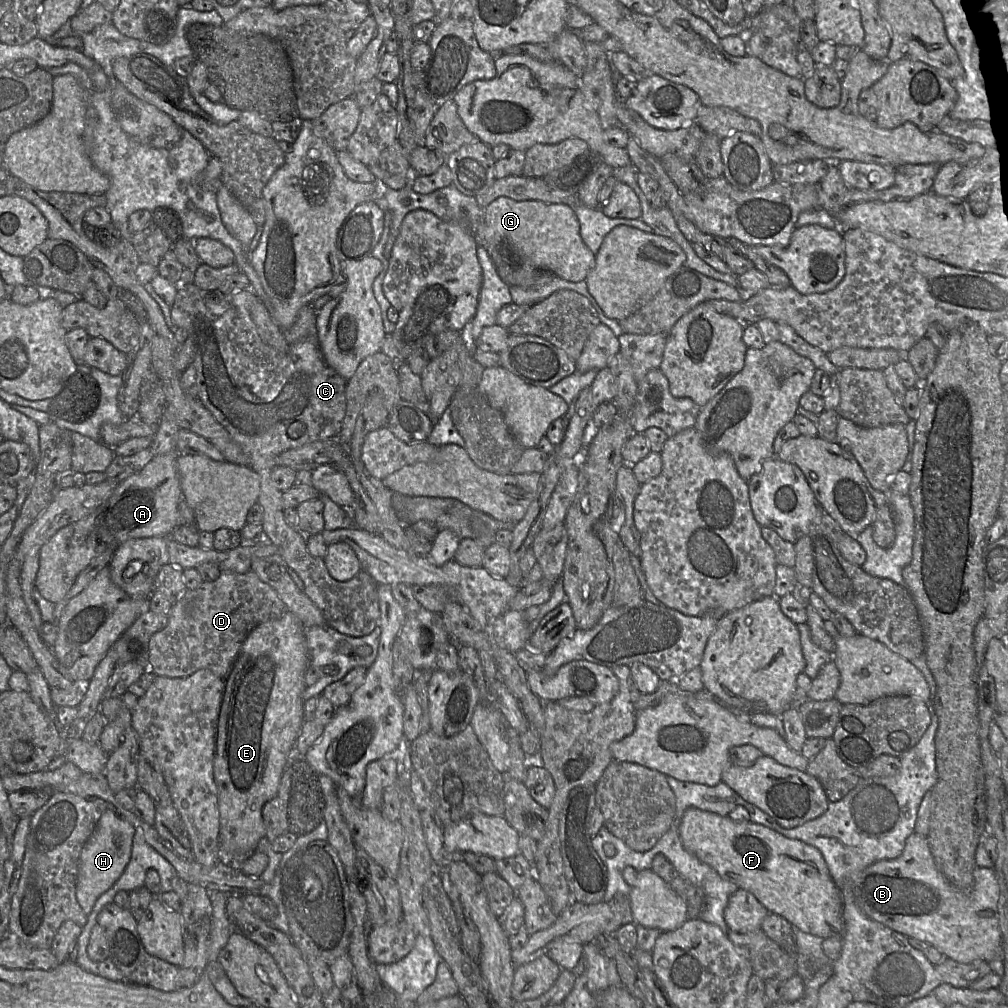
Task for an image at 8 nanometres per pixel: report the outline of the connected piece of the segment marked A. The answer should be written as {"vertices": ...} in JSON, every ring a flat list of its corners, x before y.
{"vertices":[[176,450,171,451,166,454,156,455,150,460,150,462,145,465,139,472,132,474,131,476,127,477,126,479,120,481,116,488,114,489,111,496,104,501,100,506,98,506,91,514,84,517,83,519,71,523,61,529,59,529,39,550,39,568,37,571,36,579,35,579,35,587,40,592,40,594,49,602,54,604,58,603,62,600,65,595,68,593,69,589,72,587,75,579,79,575,81,571,83,571,90,562,100,555,105,550,113,550,119,544,125,542,126,540,133,539,133,538,150,538,150,537,157,537,157,536,170,536,172,530,177,525,180,525,180,512,179,512,179,505,182,500,184,500,183,493,180,487,180,478,177,470,176,465,176,458,178,453]]}

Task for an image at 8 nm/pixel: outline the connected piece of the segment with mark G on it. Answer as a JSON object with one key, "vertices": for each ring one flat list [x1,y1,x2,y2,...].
{"vertices":[[499,197,484,208,485,248,505,245,521,263,571,282,586,280,596,256,583,242,575,209,564,203]]}

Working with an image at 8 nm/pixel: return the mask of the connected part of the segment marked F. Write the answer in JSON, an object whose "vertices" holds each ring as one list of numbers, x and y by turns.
{"vertices":[[690,807,684,812,679,835,685,850,714,869,724,880,753,894,769,913,782,916,792,927,805,933,823,939,843,939,845,923,841,890,830,876,825,860,817,848,800,840,786,838,763,825,750,821,735,822,728,816,720,816,695,807]]}

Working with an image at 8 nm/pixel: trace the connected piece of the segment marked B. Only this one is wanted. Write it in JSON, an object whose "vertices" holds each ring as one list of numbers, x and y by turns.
{"vertices":[[914,831,907,838,905,848,898,858,878,861,863,869,852,880,852,894,855,904,867,917,908,938,929,943,946,958,965,964,990,962,1001,957,1003,949,998,911,1002,892,994,868,976,866,973,877,973,884,967,889,949,882,935,863,928,837]]}

